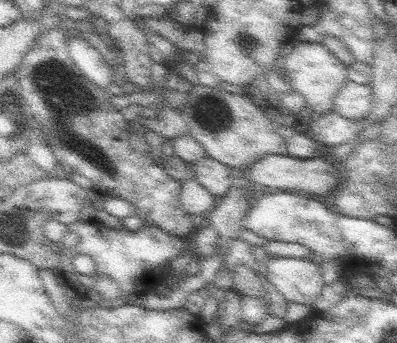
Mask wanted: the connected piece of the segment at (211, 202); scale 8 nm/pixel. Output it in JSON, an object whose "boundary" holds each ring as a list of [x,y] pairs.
{"boundary":[[[188,179],[180,183],[180,203],[184,213],[188,213],[190,217],[208,219],[218,199],[208,189],[204,189],[196,179]]]}

